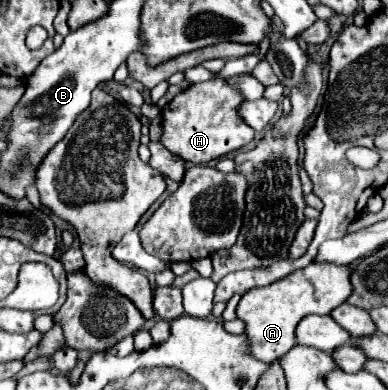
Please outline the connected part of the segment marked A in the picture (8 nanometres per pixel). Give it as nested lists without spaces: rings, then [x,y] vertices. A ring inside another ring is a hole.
[[[318,264],[288,274],[282,280],[272,282],[264,288],[254,288],[242,296],[238,304],[238,318],[246,322],[246,336],[252,342],[252,354],[262,362],[274,362],[296,346],[296,324],[308,314],[330,314],[352,294],[350,276],[354,272],[352,264]]]

